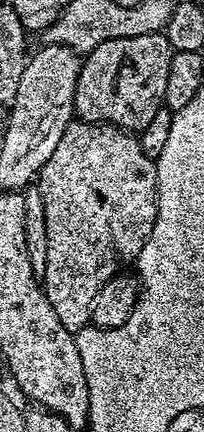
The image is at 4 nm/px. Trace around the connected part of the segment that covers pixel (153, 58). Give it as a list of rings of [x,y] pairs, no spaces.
[[[166,33],[146,34],[145,36],[129,36],[128,38],[118,38],[117,40],[105,40],[105,44],[97,44],[97,48],[93,48],[82,59],[79,68],[79,79],[77,80],[77,92],[75,93],[75,118],[81,122],[112,122],[114,126],[119,126],[122,130],[132,132],[142,132],[145,124],[149,124],[149,120],[153,120],[153,115],[164,109],[163,97],[165,96],[165,84],[169,80],[169,60],[173,51]]]

